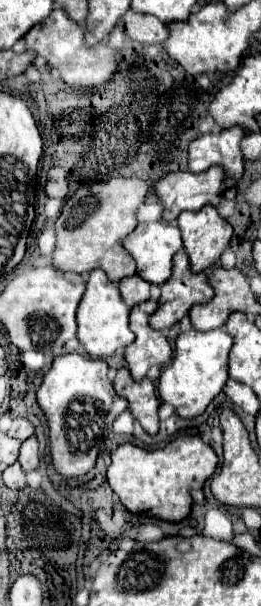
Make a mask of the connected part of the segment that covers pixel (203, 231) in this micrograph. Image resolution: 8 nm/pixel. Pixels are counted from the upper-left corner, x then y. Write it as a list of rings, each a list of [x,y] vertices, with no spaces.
[[[203,206],[197,212],[181,212],[177,226],[193,272],[203,272],[213,266],[233,236],[231,224],[223,220],[213,206]]]

